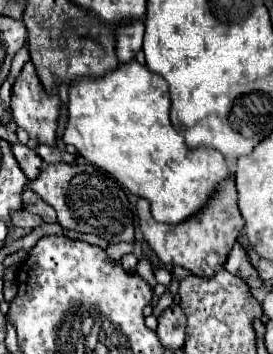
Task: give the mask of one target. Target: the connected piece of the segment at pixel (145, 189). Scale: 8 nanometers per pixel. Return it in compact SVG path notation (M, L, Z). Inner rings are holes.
M131 60L129 64L121 64L117 70L105 74L101 80L83 78L73 82L69 88L69 122L63 142L73 144L87 162L115 176L135 196L149 200L151 216L157 222L175 226L199 214L199 210L205 208L213 196L213 190L217 190L217 186L231 176L231 170L227 168L221 152L203 146L195 150L187 148L183 136L179 136L179 132L175 132L171 126L169 108L171 100L167 82L161 76L149 72L137 60Z

